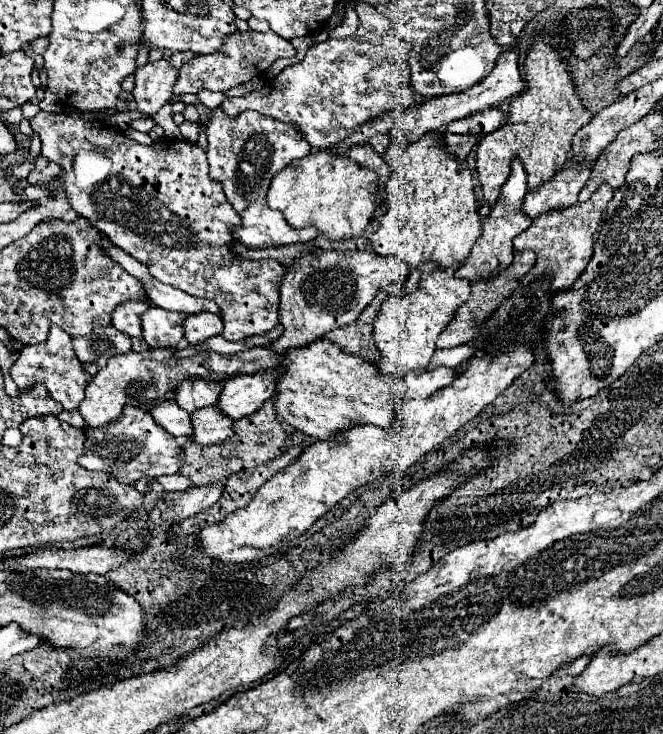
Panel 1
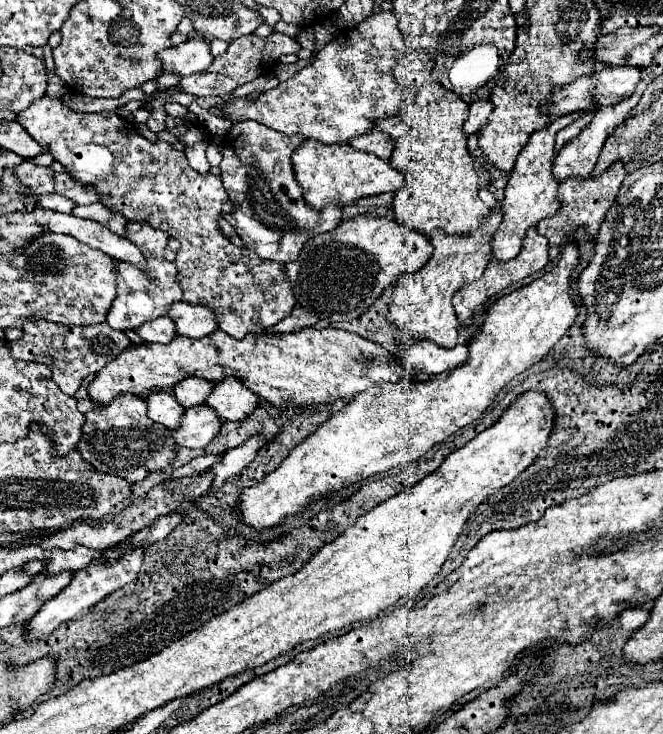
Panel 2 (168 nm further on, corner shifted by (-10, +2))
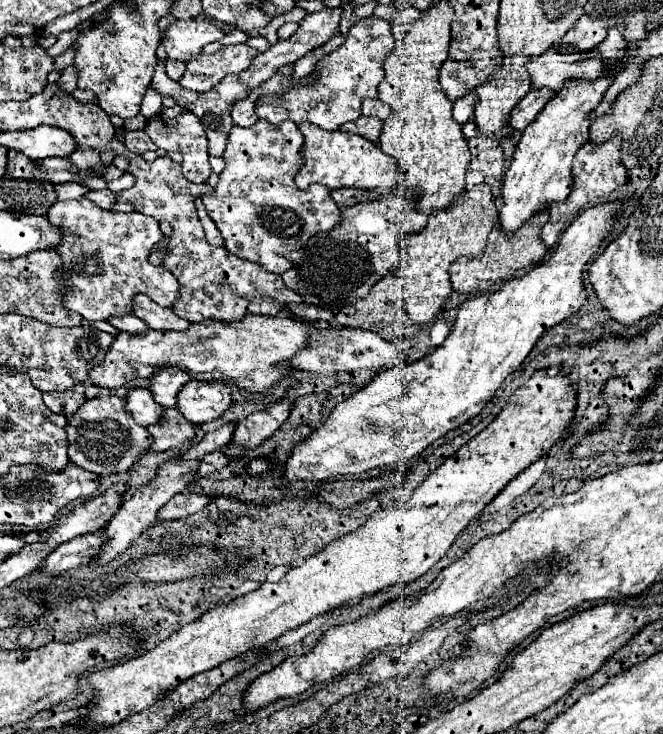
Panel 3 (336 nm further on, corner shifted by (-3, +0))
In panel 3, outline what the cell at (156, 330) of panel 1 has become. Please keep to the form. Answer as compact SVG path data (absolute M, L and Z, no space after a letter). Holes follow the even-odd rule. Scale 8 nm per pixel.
M124 315L124 317L110 317L108 323L116 327L118 331L128 331L128 333L142 333L148 327L144 327L144 321L140 321L136 315Z

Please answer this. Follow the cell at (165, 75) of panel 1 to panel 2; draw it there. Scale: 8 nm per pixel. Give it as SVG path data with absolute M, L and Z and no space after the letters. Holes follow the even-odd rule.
M189 39L177 47L167 47L159 53L163 73L171 73L175 77L193 75L205 71L213 55L209 53L209 41L205 39Z

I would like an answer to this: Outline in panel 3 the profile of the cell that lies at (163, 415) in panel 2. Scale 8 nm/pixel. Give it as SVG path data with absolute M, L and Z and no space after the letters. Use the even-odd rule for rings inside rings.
M130 389L126 395L126 409L142 427L154 425L164 415L164 407L154 401L148 389Z

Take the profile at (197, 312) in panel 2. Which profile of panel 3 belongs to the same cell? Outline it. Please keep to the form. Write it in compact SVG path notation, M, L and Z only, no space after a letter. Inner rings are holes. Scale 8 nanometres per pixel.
M136 295L132 299L132 313L156 331L184 331L190 325L190 321L172 313L170 307L160 307L146 295Z

